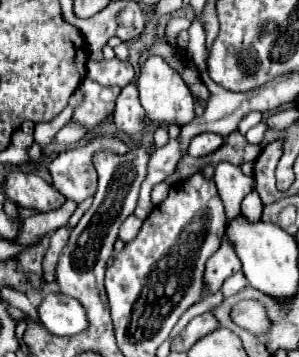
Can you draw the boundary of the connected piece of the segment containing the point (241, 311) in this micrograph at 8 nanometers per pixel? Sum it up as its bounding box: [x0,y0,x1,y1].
[232,301,270,333]

